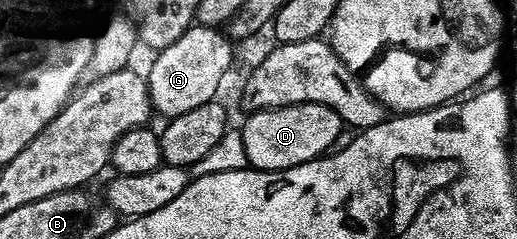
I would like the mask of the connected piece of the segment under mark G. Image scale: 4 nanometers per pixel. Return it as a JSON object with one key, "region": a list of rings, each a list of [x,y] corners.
{"region":[[[194,24],[186,29],[185,33],[175,43],[171,43],[166,49],[160,50],[153,61],[153,66],[147,72],[147,84],[149,87],[149,100],[152,108],[162,113],[162,118],[178,117],[187,111],[195,111],[203,103],[214,100],[218,96],[217,88],[233,61],[233,49],[230,38],[220,28],[207,25]]]}

